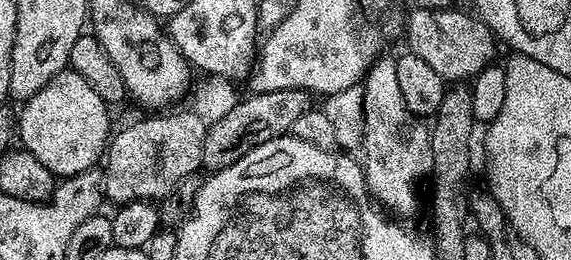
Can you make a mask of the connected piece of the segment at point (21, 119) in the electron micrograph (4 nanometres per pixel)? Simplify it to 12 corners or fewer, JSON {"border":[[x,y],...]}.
{"border":[[69,69],[21,104],[21,146],[56,177],[103,158],[111,108]]}

